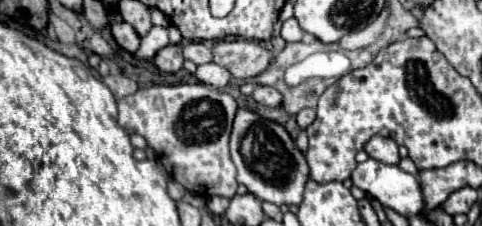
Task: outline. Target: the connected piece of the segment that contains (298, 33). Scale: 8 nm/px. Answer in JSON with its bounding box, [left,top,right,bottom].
[281,17,303,41]

